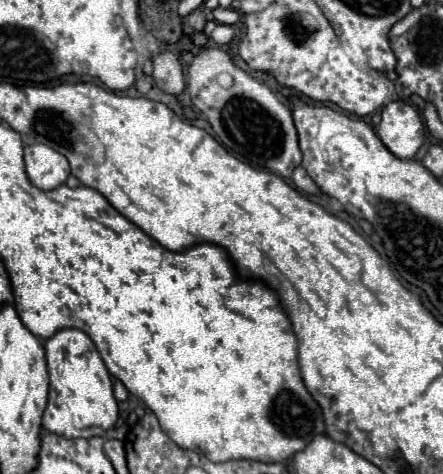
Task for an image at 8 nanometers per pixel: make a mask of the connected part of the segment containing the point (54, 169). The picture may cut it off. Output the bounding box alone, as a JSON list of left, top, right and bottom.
[24,143,70,191]

